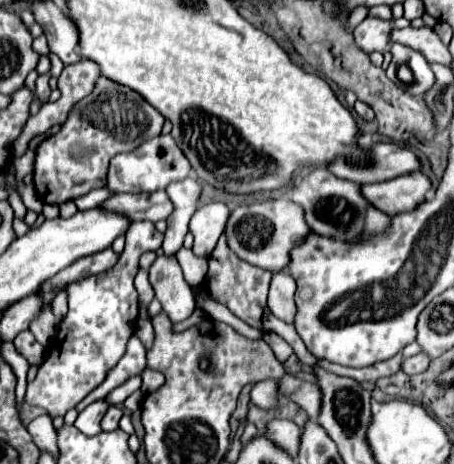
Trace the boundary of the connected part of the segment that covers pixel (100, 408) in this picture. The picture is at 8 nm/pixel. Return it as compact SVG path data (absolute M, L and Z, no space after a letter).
M98 400L98 402L90 404L88 408L84 408L84 410L78 414L74 426L76 426L82 434L86 434L86 436L96 436L96 434L100 434L100 432L102 432L100 420L102 420L106 408L108 408L108 404L106 404L104 400Z

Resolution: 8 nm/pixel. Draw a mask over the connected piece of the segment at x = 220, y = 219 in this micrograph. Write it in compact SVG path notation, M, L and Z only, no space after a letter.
M212 202L212 204L200 206L196 210L196 214L190 220L190 232L194 234L192 250L196 256L208 256L214 250L224 226L226 226L228 214L230 212L228 212L226 204L222 204L222 202Z

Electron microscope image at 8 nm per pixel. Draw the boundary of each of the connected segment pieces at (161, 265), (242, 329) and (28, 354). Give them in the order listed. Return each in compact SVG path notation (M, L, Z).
M160 254L148 272L162 310L170 316L172 322L186 320L196 310L196 300L192 288L184 280L178 260L174 256Z
M202 300L202 310L204 310L206 314L210 314L214 320L226 322L228 326L232 326L238 334L242 334L242 336L246 336L246 338L262 338L262 334L264 334L264 332L254 330L254 328L246 326L244 322L240 322L224 304L218 304L218 302L214 302L214 300Z
M24 330L22 334L18 334L14 338L14 346L16 350L30 362L30 364L42 364L46 360L46 348L34 338L34 334L30 330Z

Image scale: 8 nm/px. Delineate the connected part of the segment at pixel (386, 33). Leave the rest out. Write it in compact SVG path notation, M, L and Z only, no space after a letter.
M366 18L356 30L354 30L354 40L356 46L366 52L384 52L386 46L390 44L392 36L392 22L378 20L378 18Z

